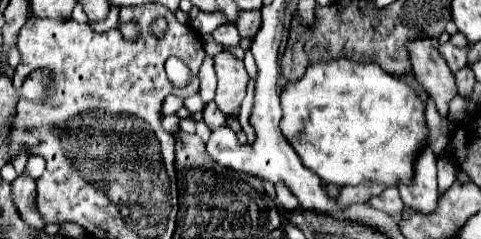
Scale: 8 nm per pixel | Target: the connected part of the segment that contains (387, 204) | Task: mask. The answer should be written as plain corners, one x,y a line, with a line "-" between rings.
386,187
386,189
382,191
382,195
376,195
374,199
370,199
370,205
372,205
374,209
380,209
380,211
392,215
394,219
398,219
398,217
402,215
402,211
404,211
404,209
402,209
404,203
402,203
396,187

